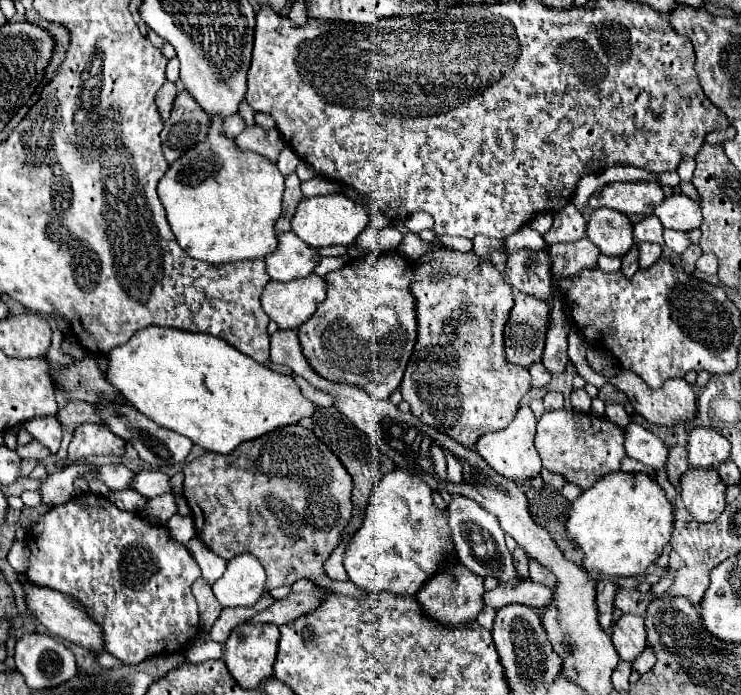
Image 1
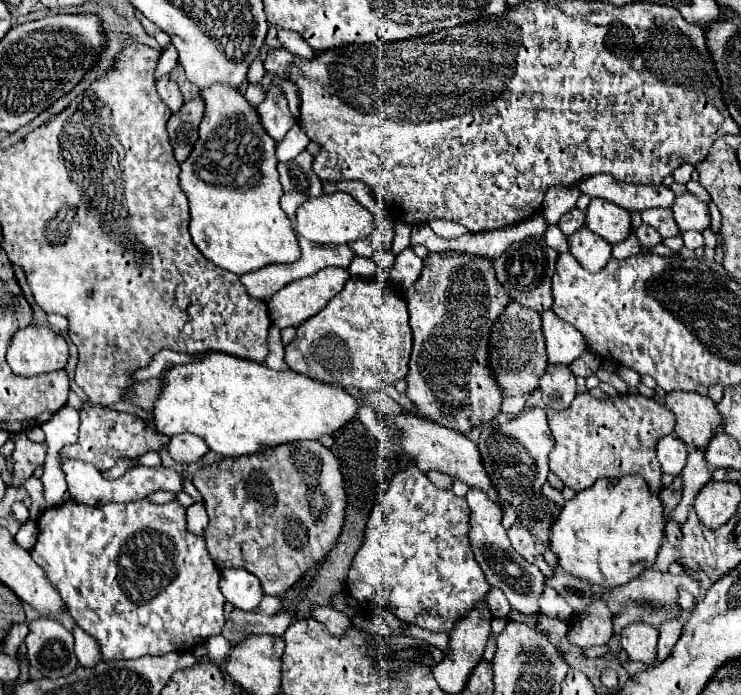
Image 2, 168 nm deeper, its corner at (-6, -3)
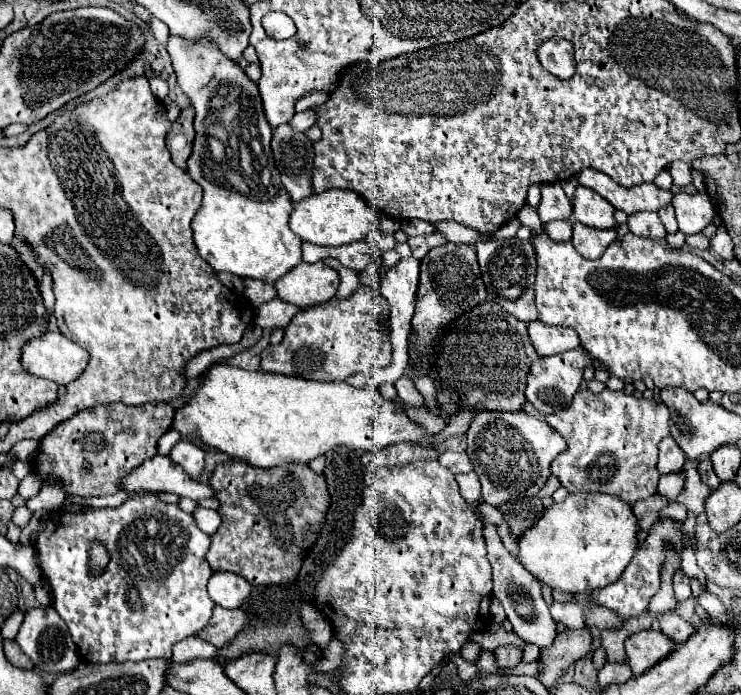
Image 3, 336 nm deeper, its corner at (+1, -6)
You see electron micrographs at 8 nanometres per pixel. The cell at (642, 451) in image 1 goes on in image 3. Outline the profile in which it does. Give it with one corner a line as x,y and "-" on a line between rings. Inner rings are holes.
664,438
660,442
660,454
658,454
658,470
660,474
678,474
686,462
684,452
672,438

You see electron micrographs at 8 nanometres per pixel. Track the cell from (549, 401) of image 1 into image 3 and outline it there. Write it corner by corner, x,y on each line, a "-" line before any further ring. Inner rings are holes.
576,348
564,354
538,358
528,372
528,386
526,386
526,398
532,402
532,406
540,414
554,414
570,406
580,382
582,382
582,370
592,362
592,356
584,348

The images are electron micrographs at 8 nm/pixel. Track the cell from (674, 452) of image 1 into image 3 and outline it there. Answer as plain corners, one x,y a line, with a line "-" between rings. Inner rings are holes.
654,494
654,496
646,498
646,500
640,500
640,502
632,504
634,514
640,518
640,530
642,532
648,532
656,524
656,520
660,518
660,510
666,504
668,504
668,498
662,496
662,494

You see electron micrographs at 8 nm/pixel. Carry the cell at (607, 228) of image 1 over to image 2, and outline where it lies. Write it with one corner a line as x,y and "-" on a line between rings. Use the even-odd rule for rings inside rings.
591,199
585,217
585,225
611,245
627,239
627,235
631,233
631,215
615,203

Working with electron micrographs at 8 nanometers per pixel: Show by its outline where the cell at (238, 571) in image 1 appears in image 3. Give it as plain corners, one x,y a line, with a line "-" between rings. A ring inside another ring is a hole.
214,572
208,582
210,598
222,608
240,608
250,596
252,586
232,572

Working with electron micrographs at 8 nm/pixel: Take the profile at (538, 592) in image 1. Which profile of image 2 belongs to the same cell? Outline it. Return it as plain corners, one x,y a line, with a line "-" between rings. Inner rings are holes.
545,587
541,599
539,599
539,607
541,607
541,613
549,615
549,617
557,617
557,619
571,619
573,617
573,609
565,603
565,599
551,587

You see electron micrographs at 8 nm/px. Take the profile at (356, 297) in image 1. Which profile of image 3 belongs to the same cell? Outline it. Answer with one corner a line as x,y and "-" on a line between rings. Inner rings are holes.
358,284
358,288
348,298
334,298
320,306
312,306
308,310
298,312
286,332
284,340
278,346
268,346
262,352
262,370
264,372
278,372
288,376
300,376
306,380
326,380
326,382
344,382
348,376
364,372
366,368
386,368
392,362
392,344
390,344
390,326
378,326
376,320
382,316
382,306
376,300
376,292
370,286

